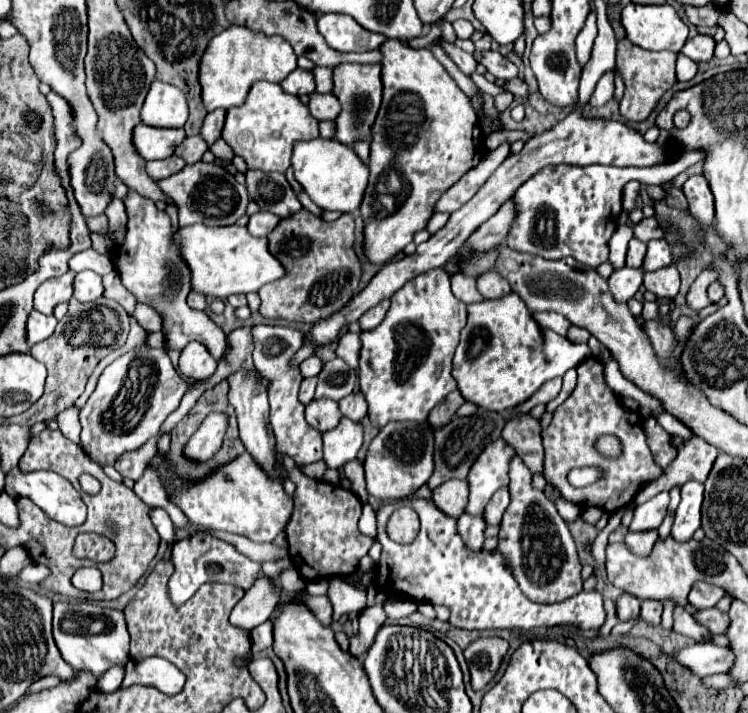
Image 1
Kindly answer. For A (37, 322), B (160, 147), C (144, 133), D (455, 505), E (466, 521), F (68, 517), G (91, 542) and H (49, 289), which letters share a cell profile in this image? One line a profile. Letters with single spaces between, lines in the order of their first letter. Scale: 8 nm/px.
A
B C
D
E
F
G
H

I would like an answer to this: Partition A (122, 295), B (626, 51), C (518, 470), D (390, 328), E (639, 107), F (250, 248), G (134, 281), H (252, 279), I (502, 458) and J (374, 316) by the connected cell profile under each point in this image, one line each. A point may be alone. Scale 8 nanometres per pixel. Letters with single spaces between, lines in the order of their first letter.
A
B E
C
D
F H
G
I
J

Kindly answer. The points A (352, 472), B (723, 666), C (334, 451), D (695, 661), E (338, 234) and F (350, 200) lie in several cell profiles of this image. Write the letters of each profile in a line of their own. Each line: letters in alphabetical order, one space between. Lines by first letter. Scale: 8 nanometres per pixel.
A
B D
C
E
F

